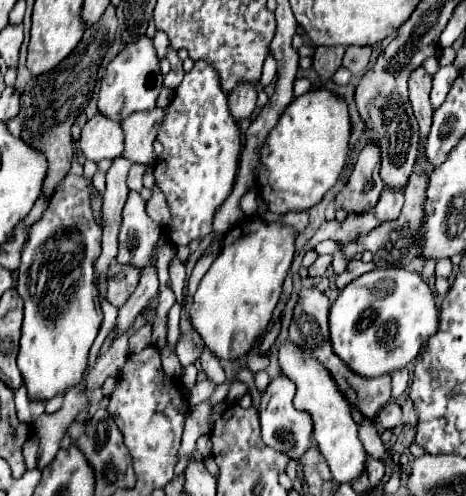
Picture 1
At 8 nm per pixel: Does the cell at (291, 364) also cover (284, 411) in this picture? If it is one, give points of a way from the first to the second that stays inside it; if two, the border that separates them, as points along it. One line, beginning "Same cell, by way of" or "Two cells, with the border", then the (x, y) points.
Two cells, with the border (282, 376), (292, 380), (295, 384), (296, 391), (293, 405), (298, 410), (307, 412), (312, 419), (312, 439)

